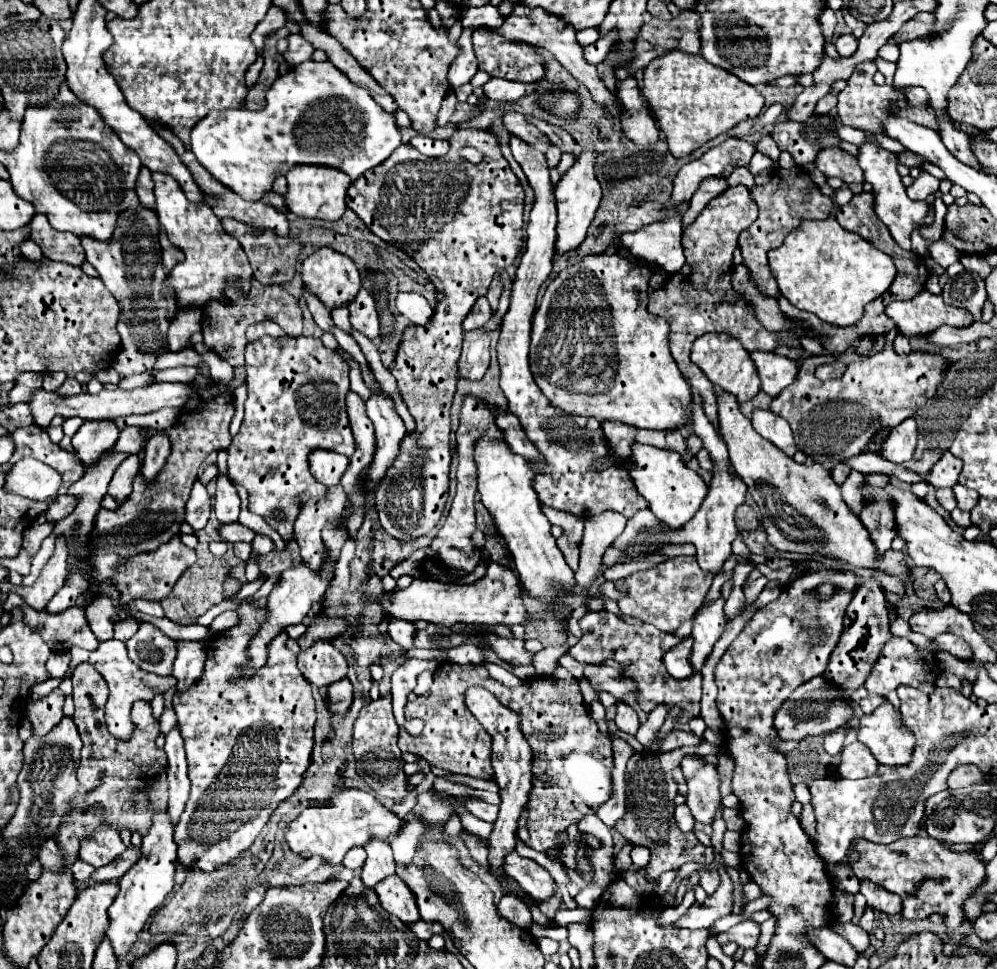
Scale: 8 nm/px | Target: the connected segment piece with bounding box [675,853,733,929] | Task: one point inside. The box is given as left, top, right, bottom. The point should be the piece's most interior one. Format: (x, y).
(700, 915)

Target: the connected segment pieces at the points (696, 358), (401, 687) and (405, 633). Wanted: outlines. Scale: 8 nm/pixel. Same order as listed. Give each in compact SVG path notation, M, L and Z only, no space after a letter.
M725 333L703 335L701 339L697 339L697 343L693 343L691 361L707 375L707 379L717 389L733 393L739 399L739 403L753 399L761 389L761 381L757 379L757 369L753 367L749 353L731 335L725 335Z
M407 659L391 677L391 695L393 695L393 711L395 711L395 719L397 725L403 727L405 719L403 719L403 707L407 703L407 695L413 691L415 687L415 679L421 671L435 671L441 663L431 659L431 661L421 661L421 659Z
M389 619L389 629L387 635L399 643L403 649L411 649L413 647L413 637L415 637L415 625L409 621L399 621L399 619Z

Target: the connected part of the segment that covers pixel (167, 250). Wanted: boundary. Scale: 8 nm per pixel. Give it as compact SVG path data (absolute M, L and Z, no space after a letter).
M161 233L161 251L163 251L163 267L165 269L173 269L173 265L181 263L181 259L185 259L183 251L177 251L177 247L173 247L169 241L167 241L167 235Z

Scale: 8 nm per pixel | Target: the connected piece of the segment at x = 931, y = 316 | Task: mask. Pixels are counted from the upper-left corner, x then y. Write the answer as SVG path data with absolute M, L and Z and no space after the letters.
M923 289L911 301L893 301L885 307L885 315L895 321L897 329L905 337L931 333L941 325L967 327L973 323L969 311L945 305L941 295L933 295Z

